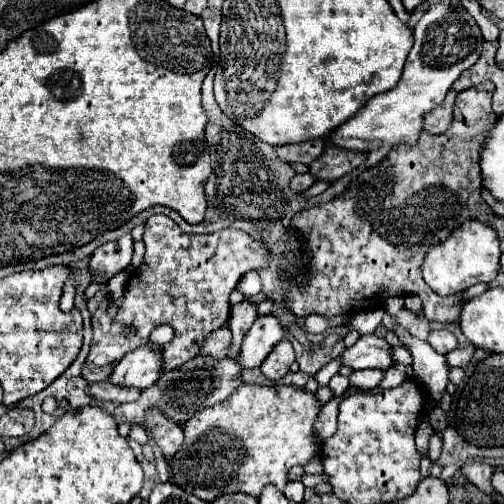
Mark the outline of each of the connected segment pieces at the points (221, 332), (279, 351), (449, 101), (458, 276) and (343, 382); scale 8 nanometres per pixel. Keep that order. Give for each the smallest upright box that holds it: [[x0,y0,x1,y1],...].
[[200,325,232,359],[260,339,296,381],[424,91,456,133],[422,219,500,297],[328,375,350,397]]

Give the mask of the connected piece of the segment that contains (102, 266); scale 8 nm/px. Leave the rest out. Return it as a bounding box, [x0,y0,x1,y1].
[88,235,132,281]

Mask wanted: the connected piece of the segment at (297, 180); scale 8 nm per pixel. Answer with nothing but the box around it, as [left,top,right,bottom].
[292,173,316,191]

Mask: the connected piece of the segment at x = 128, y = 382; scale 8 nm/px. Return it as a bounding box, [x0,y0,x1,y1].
[108,343,162,389]

